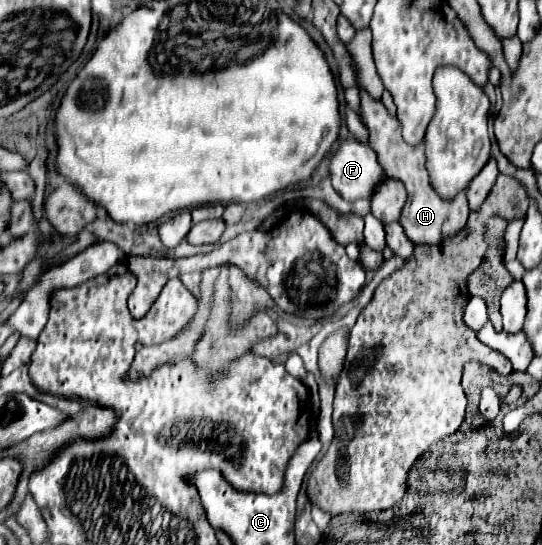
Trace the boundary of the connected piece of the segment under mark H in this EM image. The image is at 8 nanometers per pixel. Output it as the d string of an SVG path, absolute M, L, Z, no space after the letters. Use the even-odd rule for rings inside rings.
M361 91L361 111L365 117L365 123L371 131L371 147L375 149L379 163L385 167L385 174L399 181L403 181L409 199L407 205L403 209L403 217L401 217L401 225L407 233L407 237L413 243L427 243L427 245L437 245L441 241L445 241L447 237L453 237L455 233L459 233L469 217L469 207L467 207L467 199L465 193L459 193L459 197L455 197L453 201L443 201L431 187L427 169L425 169L425 157L423 157L423 147L411 147L401 139L401 125L397 121L397 117L391 117L387 113L387 109L383 107L383 103L373 101L365 91Z

